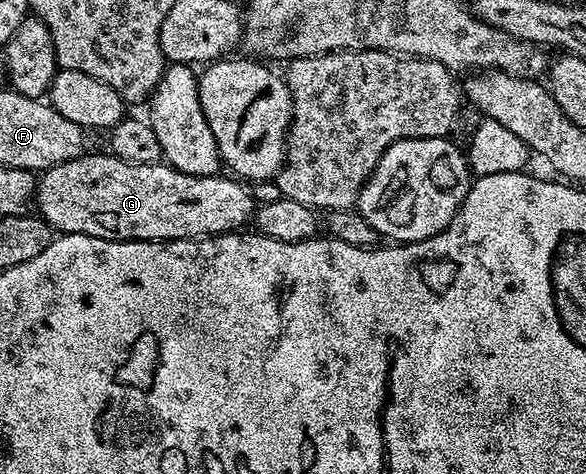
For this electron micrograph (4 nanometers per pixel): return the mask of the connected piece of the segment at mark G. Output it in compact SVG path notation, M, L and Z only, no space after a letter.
M84 152L83 156L77 159L69 159L60 165L54 165L51 169L42 170L37 181L34 204L39 205L38 216L42 217L56 234L80 233L81 235L93 235L97 239L109 239L110 241L190 241L201 237L218 237L221 233L234 233L242 230L243 225L252 220L257 208L255 194L242 180L234 176L216 175L214 177L194 177L188 173L177 171L173 166L166 163L156 163L154 165L134 165L128 161L123 161L120 157L112 155L110 152L91 153Z

